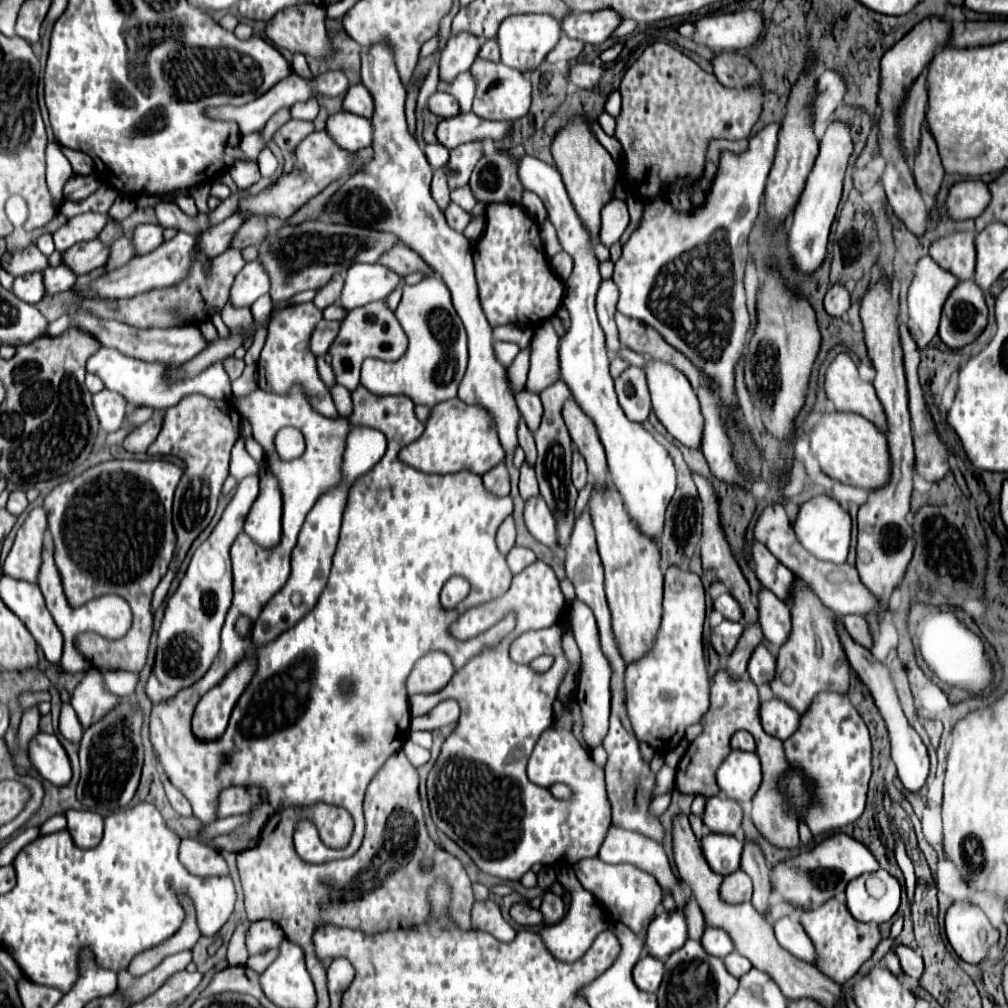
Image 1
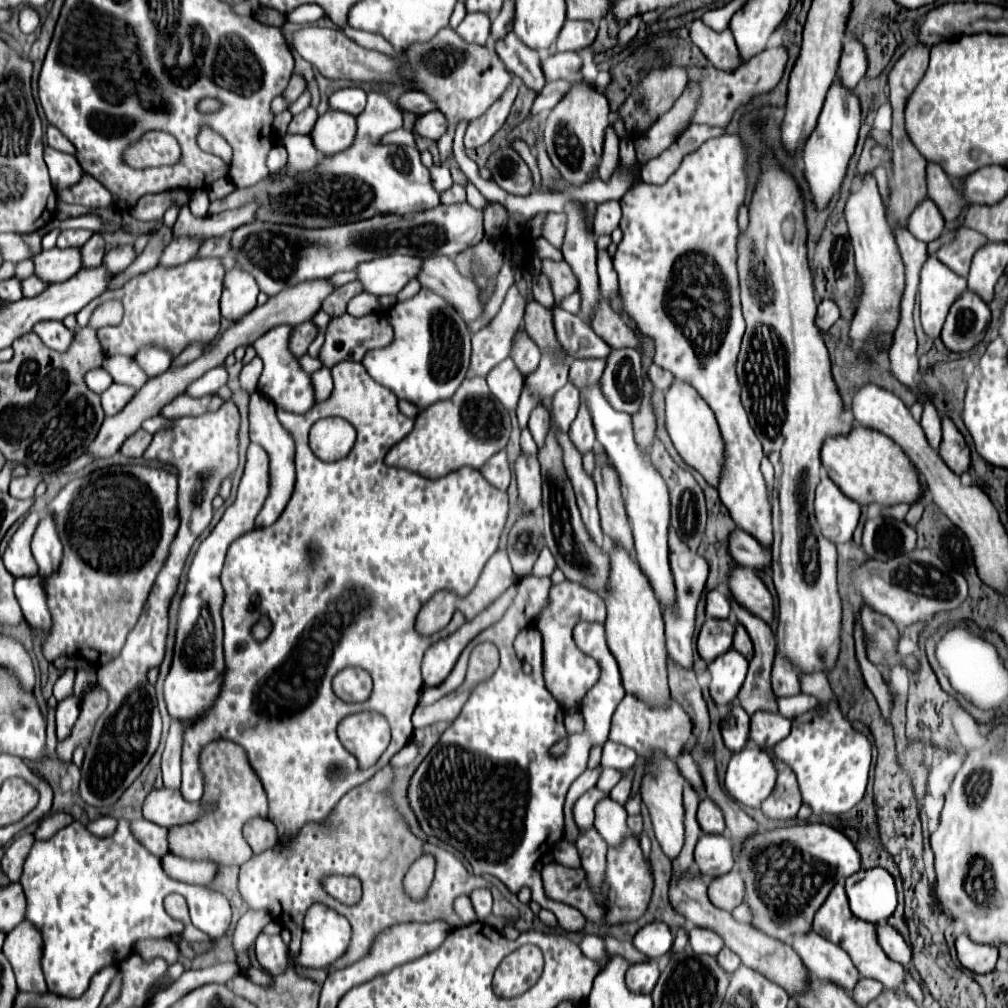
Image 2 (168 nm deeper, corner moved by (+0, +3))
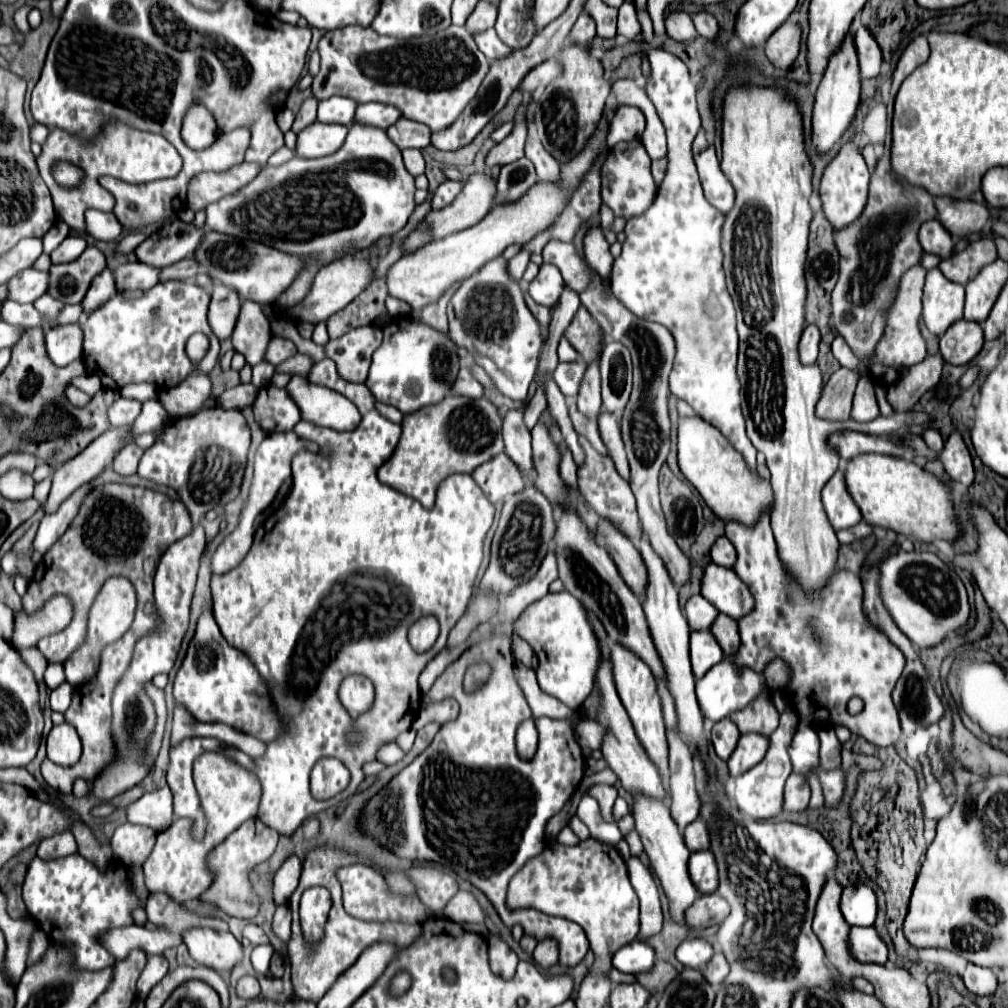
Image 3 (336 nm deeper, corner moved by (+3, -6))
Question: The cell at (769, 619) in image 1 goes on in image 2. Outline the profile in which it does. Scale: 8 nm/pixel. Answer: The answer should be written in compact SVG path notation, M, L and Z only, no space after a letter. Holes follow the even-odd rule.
M732 568L728 578L728 588L734 600L742 604L750 614L762 618L766 624L772 622L772 594L766 588L766 584L756 576L752 568Z

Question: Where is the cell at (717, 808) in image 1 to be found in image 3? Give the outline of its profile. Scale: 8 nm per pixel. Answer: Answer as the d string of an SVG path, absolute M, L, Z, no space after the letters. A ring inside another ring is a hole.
M699 817L695 819L691 825L687 825L685 833L683 833L687 847L691 851L699 851L699 849L709 849L711 841L709 841L709 831L707 831L707 823Z

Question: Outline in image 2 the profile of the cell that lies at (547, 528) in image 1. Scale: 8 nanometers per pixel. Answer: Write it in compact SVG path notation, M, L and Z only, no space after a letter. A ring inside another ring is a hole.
M520 452L514 462L514 474L522 506L528 512L538 510L542 500L542 474L538 468L538 456L526 456L524 452Z

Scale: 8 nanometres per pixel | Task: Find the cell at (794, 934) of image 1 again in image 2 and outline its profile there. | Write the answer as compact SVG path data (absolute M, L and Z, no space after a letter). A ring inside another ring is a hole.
M816 932L794 936L790 946L798 952L814 978L834 980L834 984L842 984L846 992L852 992L860 982L858 970L854 968L850 956L846 956L846 952L842 952L842 948L838 948L836 944L826 942Z

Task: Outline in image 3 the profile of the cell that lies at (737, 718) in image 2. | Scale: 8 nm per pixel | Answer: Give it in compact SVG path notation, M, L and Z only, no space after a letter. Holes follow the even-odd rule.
M727 717L727 719L721 719L713 725L713 733L711 733L711 741L713 741L713 747L715 747L715 753L727 761L731 757L731 753L735 751L737 747L737 741L739 741L741 733L737 729L737 725Z

